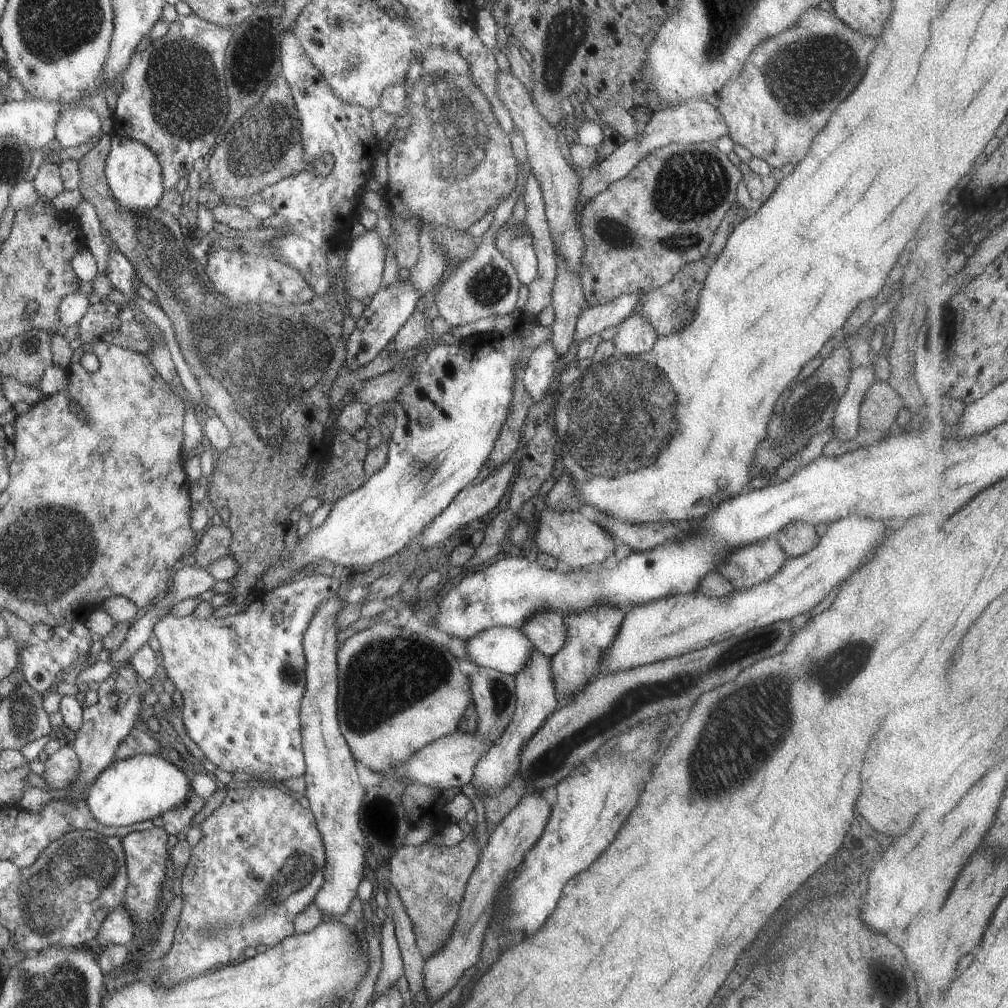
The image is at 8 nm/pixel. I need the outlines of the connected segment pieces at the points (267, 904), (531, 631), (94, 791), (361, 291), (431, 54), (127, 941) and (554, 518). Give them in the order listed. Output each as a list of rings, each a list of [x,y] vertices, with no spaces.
[[[236,785],[230,786],[220,807],[209,814],[201,823],[201,830],[200,841],[196,846],[191,848],[189,864],[186,864],[185,873],[182,878],[184,903],[175,929],[172,946],[170,951],[163,957],[163,966],[159,969],[161,974],[152,980],[156,981],[160,986],[171,987],[186,979],[196,978],[198,975],[212,972],[212,970],[220,966],[229,965],[248,946],[256,947],[258,944],[265,944],[268,947],[273,947],[277,945],[278,942],[295,932],[296,915],[301,913],[305,906],[313,902],[316,893],[324,882],[325,846],[323,845],[322,835],[318,830],[314,813],[310,808],[305,808],[297,800],[292,799],[292,795],[288,795],[288,793],[282,792],[282,790],[274,788],[274,786],[258,786],[258,788],[252,786],[243,789],[236,788]]]
[[[554,609],[536,611],[519,629],[528,637],[534,648],[550,658],[560,650],[566,638],[564,616]]]
[[[158,753],[137,754],[129,759],[115,760],[106,767],[97,779],[88,788],[87,802],[92,816],[100,822],[101,825],[109,827],[133,827],[147,826],[153,823],[159,816],[168,812],[174,807],[182,806],[186,802],[191,792],[191,781],[185,773],[185,766],[182,763],[174,764],[164,759]]]
[[[376,228],[366,229],[363,234],[354,237],[350,247],[347,248],[346,275],[340,279],[345,280],[345,296],[348,302],[351,299],[360,300],[361,302],[369,301],[375,295],[375,292],[381,288],[380,282],[385,259],[385,248],[382,242],[383,240]]]
[[[433,47],[424,53],[421,65],[424,75],[442,74],[447,77],[464,77],[469,72],[469,64],[460,54],[440,47]]]
[[[118,905],[99,926],[96,938],[102,946],[109,944],[132,945],[134,942],[133,920],[122,905]]]
[[[546,507],[539,516],[535,544],[539,552],[557,558],[568,569],[586,569],[600,564],[614,554],[617,540],[597,522],[590,521],[580,511],[554,511]]]

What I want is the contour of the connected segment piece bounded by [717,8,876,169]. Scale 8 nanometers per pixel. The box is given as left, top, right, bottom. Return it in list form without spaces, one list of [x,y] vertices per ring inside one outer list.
[[[810,8],[798,22],[786,28],[776,38],[768,38],[748,56],[742,74],[731,78],[717,94],[720,114],[736,144],[750,150],[754,157],[765,160],[772,168],[781,168],[791,162],[798,164],[808,152],[814,136],[826,126],[834,108],[858,86],[866,72],[866,58],[874,50],[876,40],[852,30],[834,12]]]

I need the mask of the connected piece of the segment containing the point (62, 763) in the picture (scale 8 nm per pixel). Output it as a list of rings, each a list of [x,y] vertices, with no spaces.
[[[68,745],[61,747],[45,761],[45,782],[54,790],[67,788],[79,775],[80,759]]]

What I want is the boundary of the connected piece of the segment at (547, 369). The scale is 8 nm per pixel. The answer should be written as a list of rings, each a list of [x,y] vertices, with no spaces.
[[[551,340],[541,342],[531,350],[522,370],[522,379],[533,402],[542,400],[557,372],[559,356]]]

